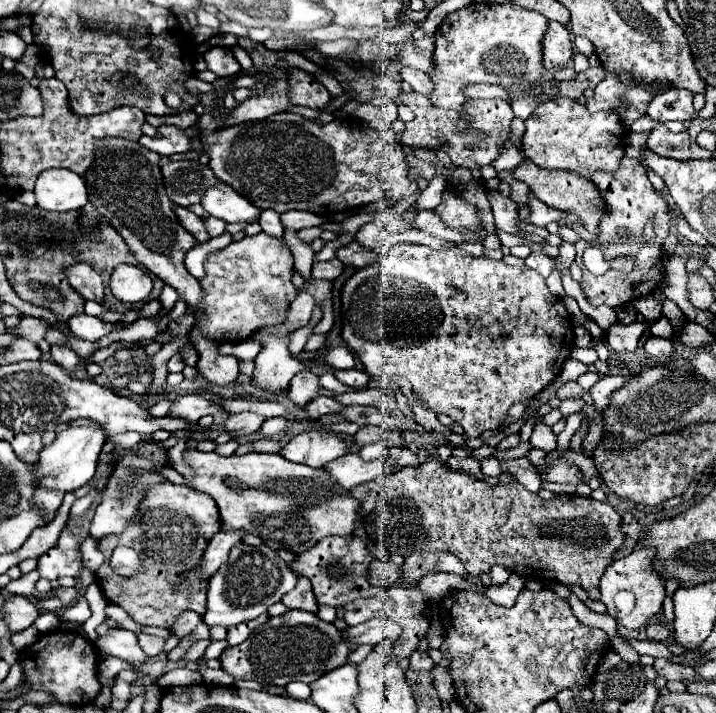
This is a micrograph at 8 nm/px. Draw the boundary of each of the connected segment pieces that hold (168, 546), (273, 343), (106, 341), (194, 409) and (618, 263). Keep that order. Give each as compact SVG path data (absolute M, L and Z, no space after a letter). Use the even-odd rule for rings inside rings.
M166 480L158 482L148 488L138 506L138 514L134 516L132 524L124 528L124 532L98 540L98 548L106 556L106 562L96 570L96 582L100 584L106 600L122 606L134 622L170 630L184 610L204 614L208 584L200 584L200 588L192 588L192 592L180 592L180 596L172 592L170 584L176 580L176 576L180 576L180 572L188 572L188 568L196 568L196 564L200 564L200 552L204 552L208 540L216 532L220 532L220 514L216 502L208 494L200 494L188 486L178 486ZM112 544L138 550L142 562L148 564L148 572L128 578L124 586L124 576L118 576L110 568L110 556L116 548Z
M262 330L254 334L262 342L262 352L256 356L256 368L252 372L252 384L264 390L286 390L290 380L304 368L320 366L318 360L302 362L294 358L288 349L290 334L282 338L264 334Z
M140 318L140 320L136 320L132 326L128 326L128 328L124 328L124 330L121 331L114 331L98 340L97 348L105 348L119 340L136 342L136 340L140 340L140 338L156 338L156 334L158 334L158 326L156 326L152 320Z
M188 394L188 396L178 396L172 402L172 408L168 416L180 416L182 420L188 420L190 424L198 424L198 420L206 414L216 414L222 412L222 408L214 402L208 402L200 394Z
M616 256L610 262L610 268L620 270L620 272L632 272L632 268L636 266L636 258L634 256Z

